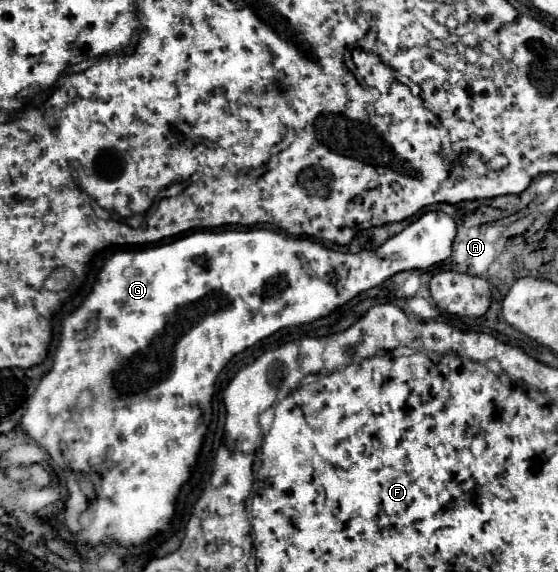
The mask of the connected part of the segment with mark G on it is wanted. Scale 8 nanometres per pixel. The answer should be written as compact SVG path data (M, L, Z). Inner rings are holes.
M430 210L422 214L416 222L406 226L400 234L388 238L382 246L374 250L362 250L358 254L350 252L338 252L330 250L314 240L308 238L290 238L284 234L278 234L274 230L226 230L226 232L194 232L188 236L182 236L170 244L160 244L152 246L146 250L136 250L136 252L114 252L98 272L98 278L94 282L92 292L88 298L80 304L76 312L66 316L62 320L62 338L60 346L54 354L54 364L52 370L40 380L34 396L28 400L28 410L22 416L22 428L50 454L50 458L64 470L66 474L66 488L68 488L68 498L66 498L66 510L60 514L60 520L76 534L78 540L84 540L88 544L98 544L102 540L114 540L122 546L130 544L142 544L150 540L156 532L162 532L168 528L170 518L174 514L174 502L180 492L180 486L190 478L190 470L196 464L196 456L202 446L204 432L207 431L207 411L212 411L212 394L214 394L216 376L220 370L226 366L226 362L246 350L248 346L256 344L262 338L268 338L270 334L278 332L280 328L288 326L300 326L314 322L330 310L346 304L352 300L358 292L374 288L394 276L396 272L402 270L426 270L432 264L438 264L446 260L452 252L452 242L456 236L456 224L454 220L444 214Z

